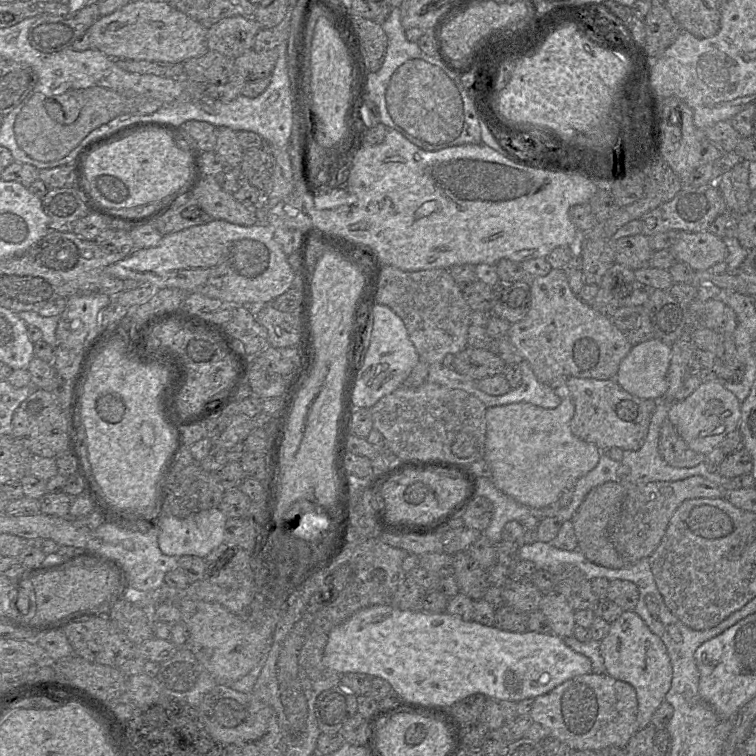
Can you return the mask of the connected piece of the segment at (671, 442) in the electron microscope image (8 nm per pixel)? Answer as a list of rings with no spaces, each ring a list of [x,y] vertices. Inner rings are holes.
[[[668,419],[660,429],[658,450],[661,458],[674,468],[692,468],[705,461],[705,455],[692,451]]]

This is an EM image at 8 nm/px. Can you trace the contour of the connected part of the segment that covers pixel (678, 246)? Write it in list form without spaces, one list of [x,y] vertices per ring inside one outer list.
[[[709,231],[679,232],[675,243],[669,249],[675,261],[688,265],[694,271],[708,271],[714,265],[725,262],[727,248],[723,240]]]

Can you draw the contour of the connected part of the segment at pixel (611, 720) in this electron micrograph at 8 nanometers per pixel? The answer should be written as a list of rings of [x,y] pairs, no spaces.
[[[588,673],[571,678],[551,691],[533,699],[528,717],[541,724],[549,736],[566,743],[572,750],[599,751],[605,747],[624,748],[638,729],[638,702],[635,689],[628,683],[617,680],[607,673]]]

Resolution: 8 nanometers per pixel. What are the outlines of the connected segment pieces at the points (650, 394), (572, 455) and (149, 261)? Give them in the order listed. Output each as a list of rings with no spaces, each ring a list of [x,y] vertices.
[[[650,339],[632,346],[614,378],[629,394],[641,399],[662,400],[668,388],[671,346]]]
[[[570,397],[562,399],[554,409],[541,408],[529,403],[513,403],[486,409],[483,459],[490,468],[490,479],[498,490],[523,505],[543,508],[553,504],[564,490],[572,490],[575,482],[597,465],[602,451],[571,432],[570,421],[574,410],[574,403]]]
[[[220,219],[164,235],[157,246],[135,249],[120,261],[107,266],[106,273],[121,280],[135,280],[155,290],[179,288],[188,293],[201,293],[234,306],[271,304],[292,286],[294,280],[287,255],[274,239],[272,228],[267,223],[242,226]]]

